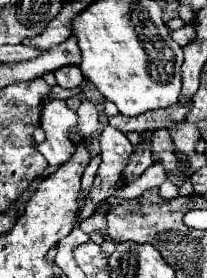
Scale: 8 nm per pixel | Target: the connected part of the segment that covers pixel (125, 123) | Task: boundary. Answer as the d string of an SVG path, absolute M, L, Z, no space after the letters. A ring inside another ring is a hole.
M180 102L174 104L172 108L166 108L166 110L154 110L154 112L146 112L144 116L136 116L136 118L128 118L128 116L112 116L108 118L108 124L114 126L116 130L128 134L128 132L154 132L154 130L160 130L160 128L166 128L170 130L174 124L180 124L186 120L190 112L190 106L182 106Z

